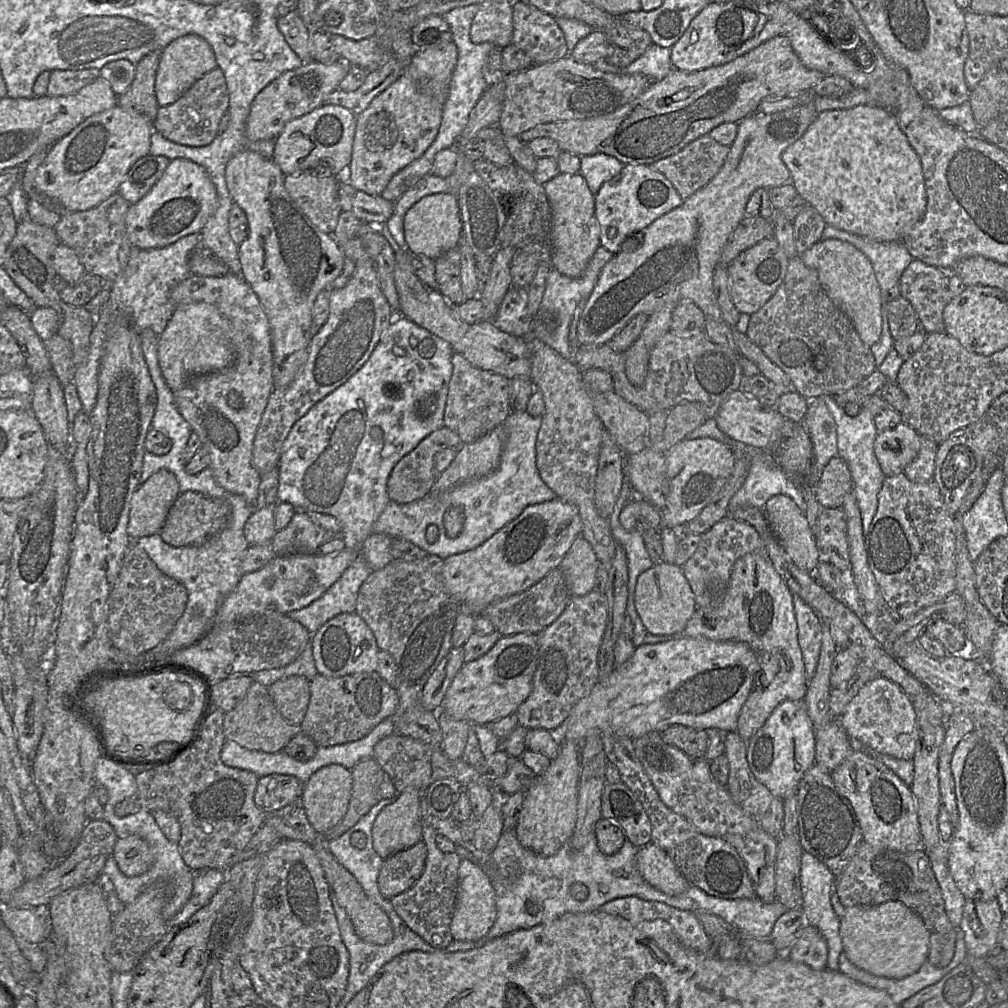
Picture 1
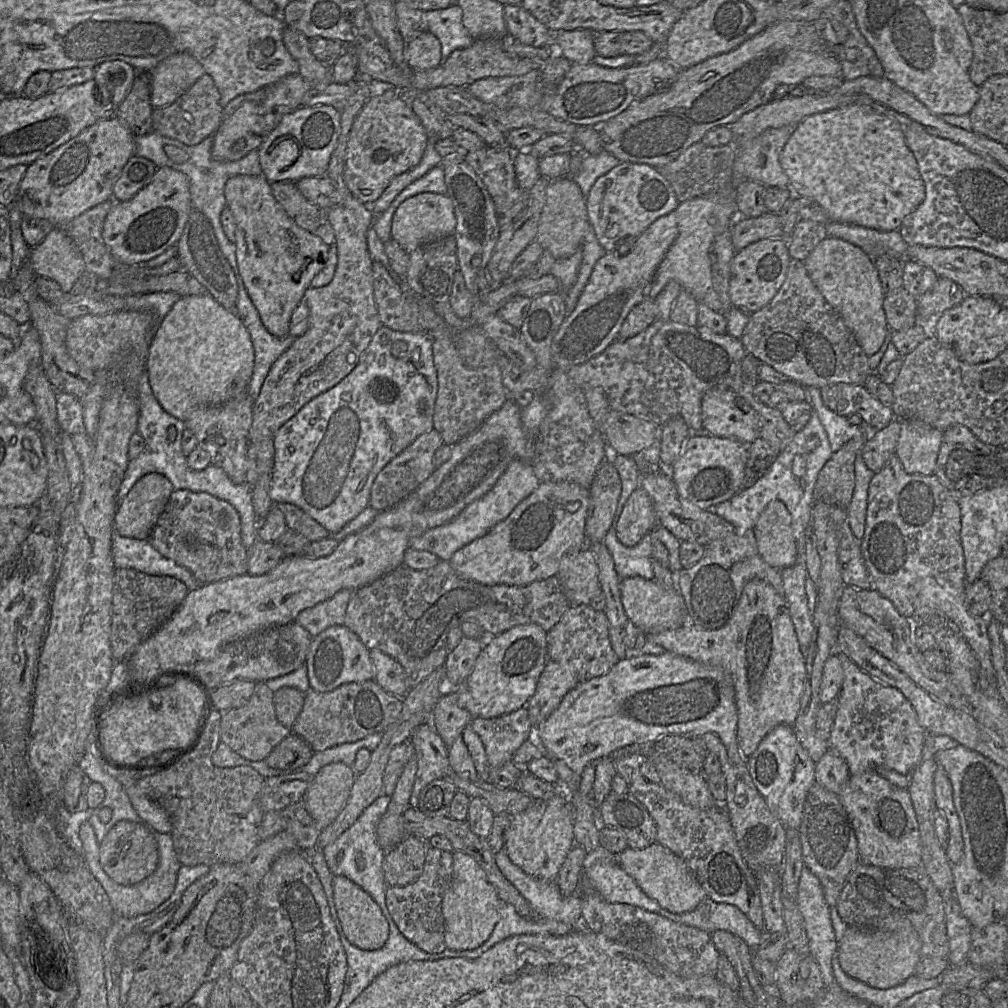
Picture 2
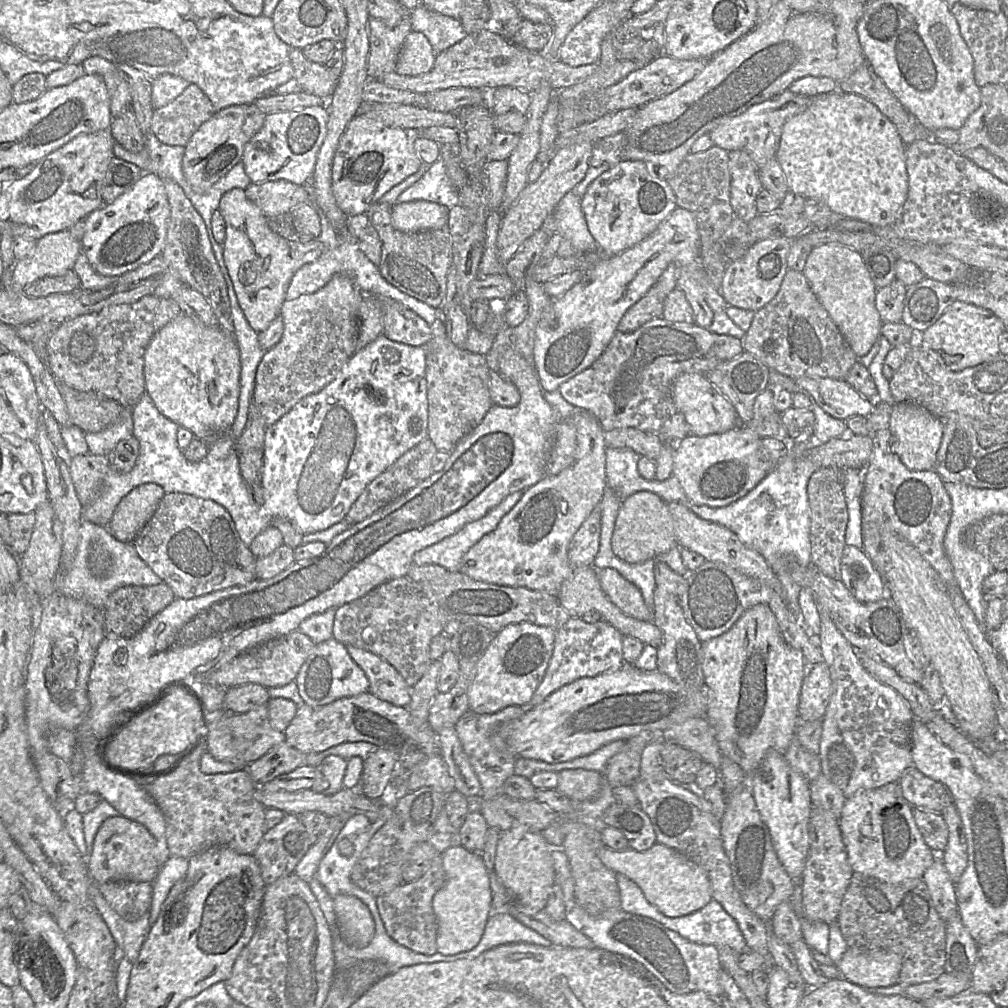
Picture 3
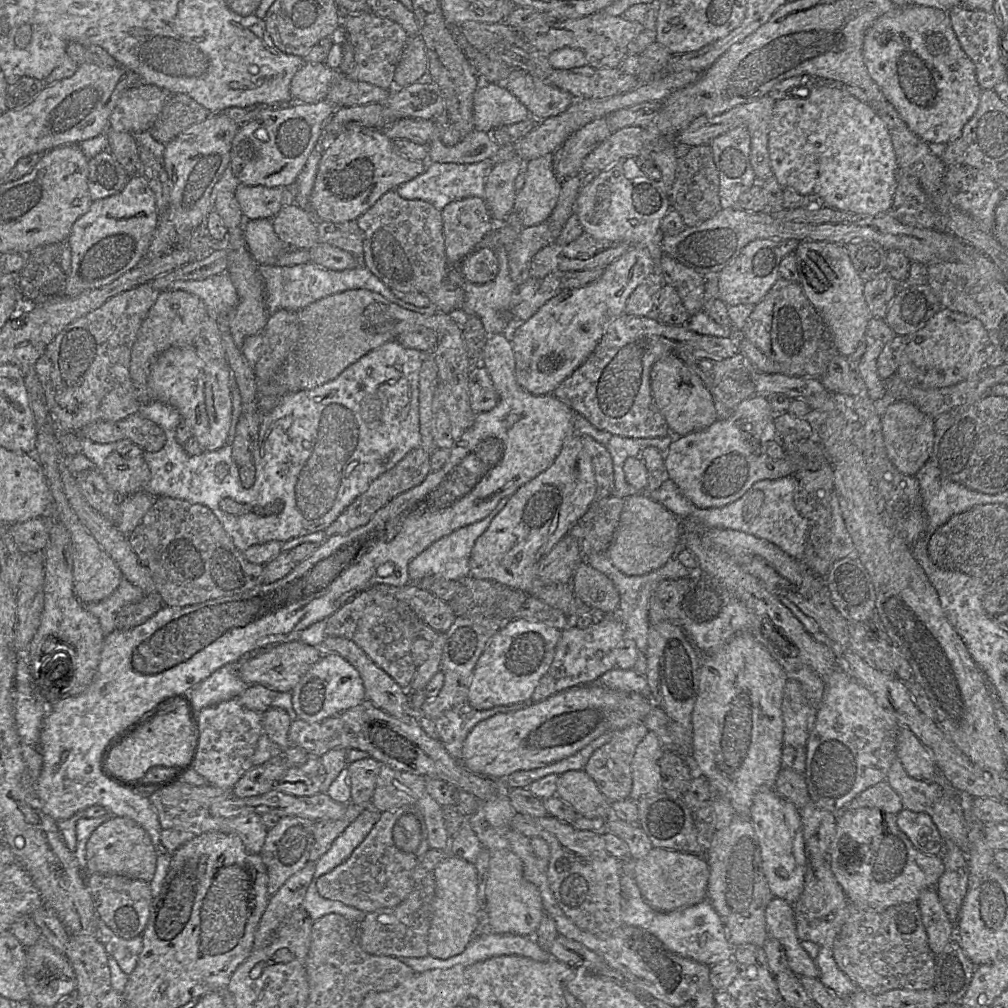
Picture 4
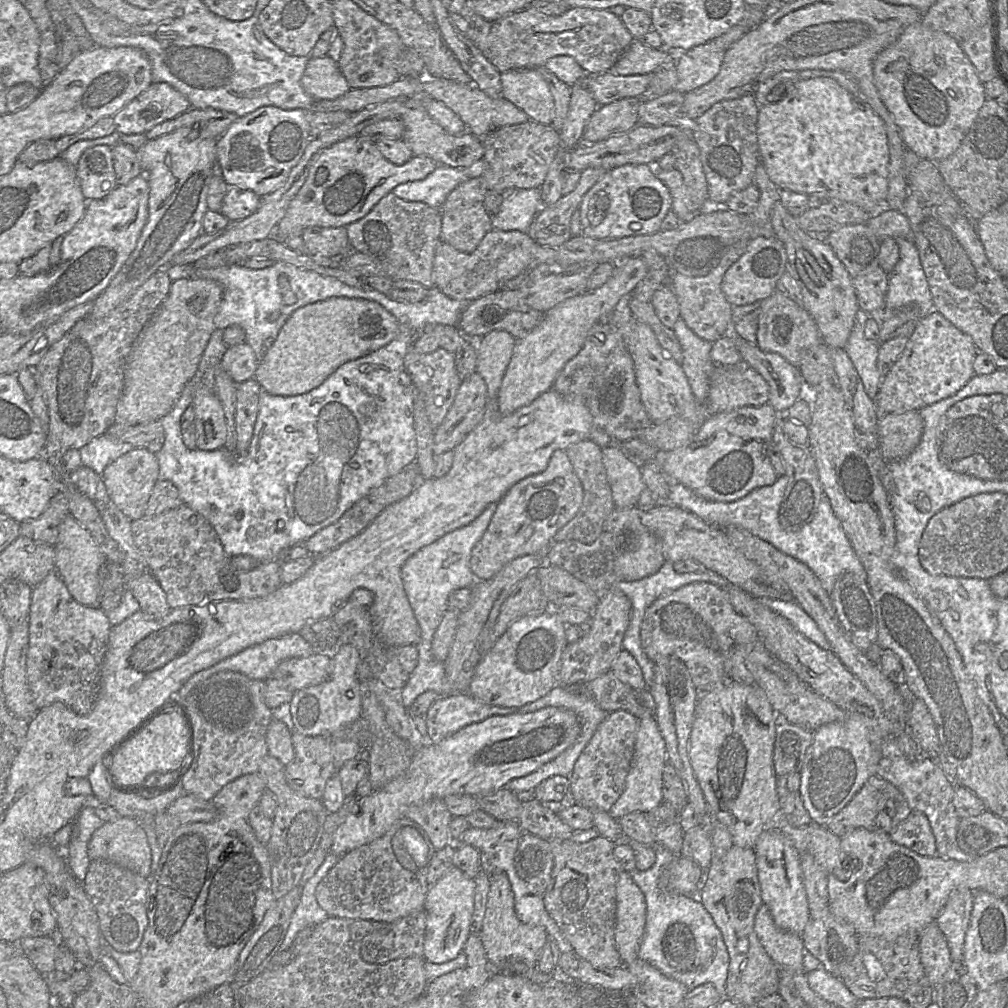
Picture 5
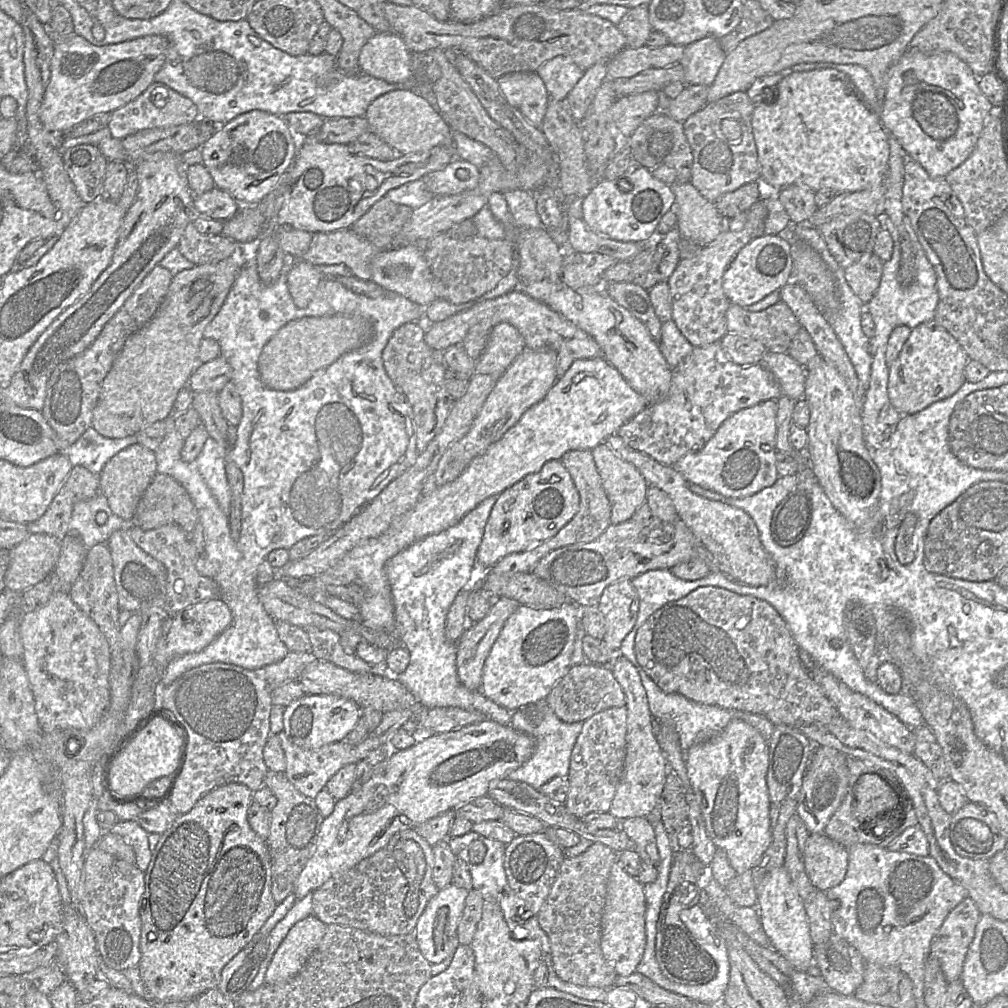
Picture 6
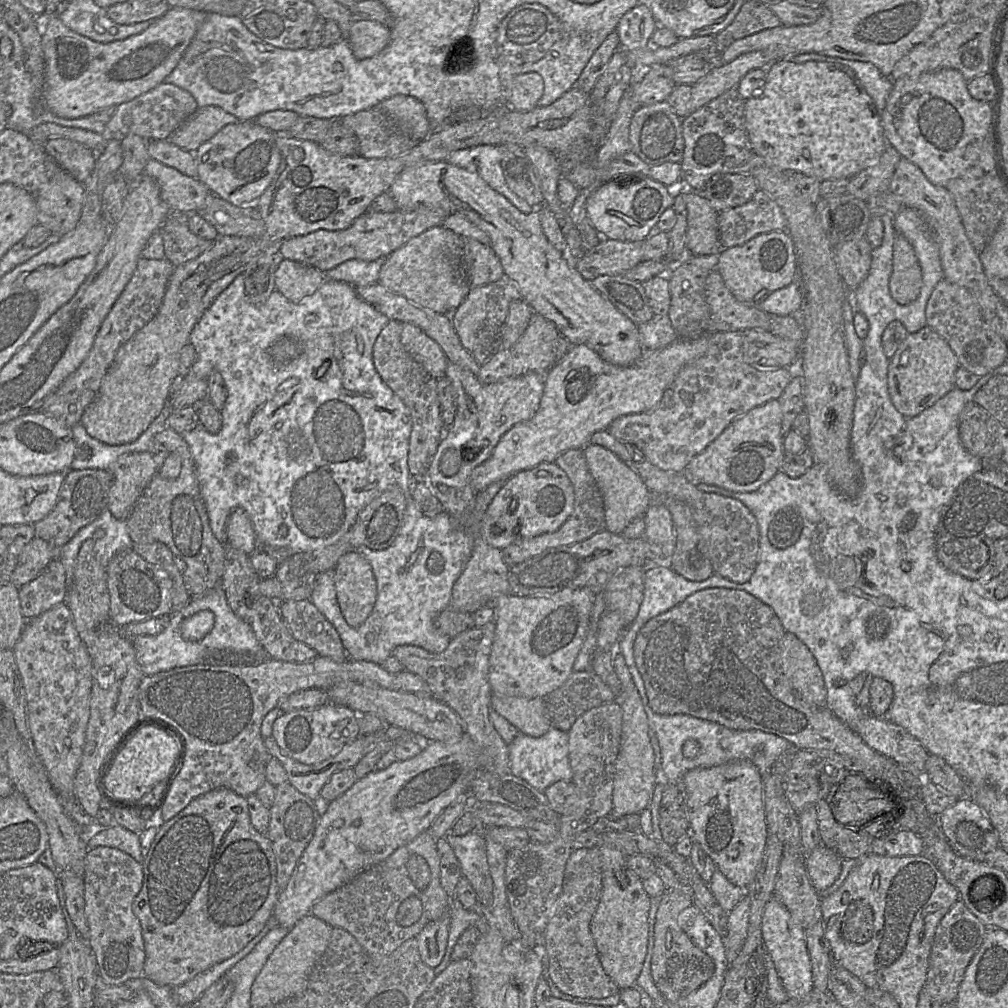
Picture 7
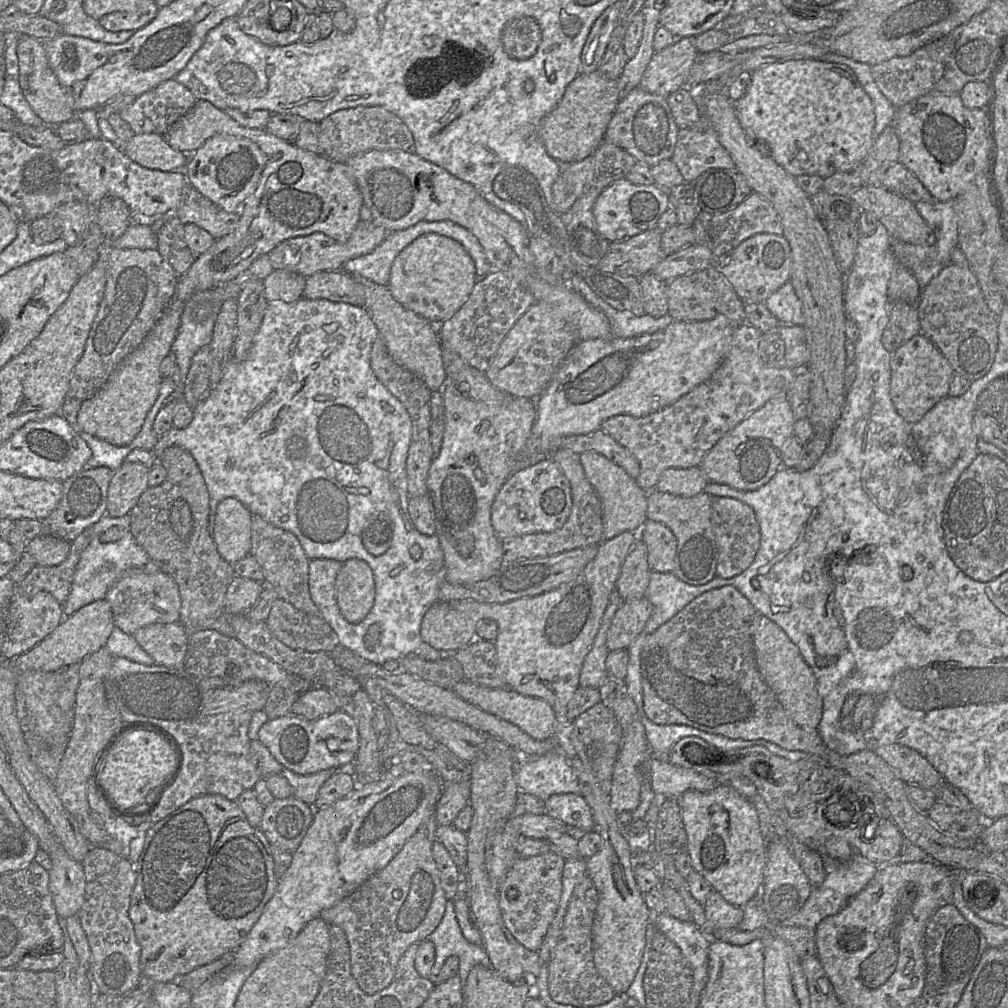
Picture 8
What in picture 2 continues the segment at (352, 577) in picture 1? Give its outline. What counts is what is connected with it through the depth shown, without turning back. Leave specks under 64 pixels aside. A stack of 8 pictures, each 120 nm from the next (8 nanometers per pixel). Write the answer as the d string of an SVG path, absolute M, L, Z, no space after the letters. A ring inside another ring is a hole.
M342 589L331 598L302 610L295 622L304 627L312 637L333 625L343 625L348 602L354 591Z

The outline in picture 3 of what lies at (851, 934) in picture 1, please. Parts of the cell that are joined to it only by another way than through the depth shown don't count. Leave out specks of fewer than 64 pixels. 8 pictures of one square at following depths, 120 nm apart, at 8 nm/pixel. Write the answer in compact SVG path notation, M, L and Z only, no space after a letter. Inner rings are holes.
M848 947L837 967L844 976L844 979L854 984L863 988L883 988L898 983L902 958L899 954L890 950L878 949L865 951Z

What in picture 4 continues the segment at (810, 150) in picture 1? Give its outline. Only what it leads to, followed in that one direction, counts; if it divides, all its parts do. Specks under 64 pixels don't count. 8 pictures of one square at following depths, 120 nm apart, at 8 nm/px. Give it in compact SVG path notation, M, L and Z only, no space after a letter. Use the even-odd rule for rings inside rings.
M826 83L812 88L808 92L808 95L797 96L799 97L786 97L777 100L773 108L768 150L772 173L776 177L778 183L784 189L793 189L793 191L803 196L810 194L820 196L826 202L826 206L845 212L852 212L859 216L875 217L890 212L897 188L898 165L890 133L882 119L867 103L860 101L838 85Z

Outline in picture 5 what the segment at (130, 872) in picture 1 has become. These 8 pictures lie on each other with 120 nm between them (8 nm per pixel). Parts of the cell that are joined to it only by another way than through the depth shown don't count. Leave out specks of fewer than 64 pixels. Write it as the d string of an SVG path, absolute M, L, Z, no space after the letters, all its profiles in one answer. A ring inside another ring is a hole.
M119 817L104 822L88 843L89 859L104 859L148 878L151 874L151 851L146 833L135 818Z

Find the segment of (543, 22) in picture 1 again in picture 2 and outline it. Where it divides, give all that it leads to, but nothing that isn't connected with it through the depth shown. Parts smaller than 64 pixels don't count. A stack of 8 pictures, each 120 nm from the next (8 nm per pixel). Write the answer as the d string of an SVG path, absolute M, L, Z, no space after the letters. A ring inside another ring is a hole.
M504 5L504 19L508 33L520 42L534 47L552 46L554 33L525 9Z

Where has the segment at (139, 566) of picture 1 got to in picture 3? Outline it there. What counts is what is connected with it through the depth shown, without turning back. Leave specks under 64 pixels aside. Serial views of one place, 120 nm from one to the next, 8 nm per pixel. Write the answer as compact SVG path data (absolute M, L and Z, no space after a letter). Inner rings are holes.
M162 582L151 586L123 586L108 598L104 608L104 625L110 636L130 638L137 634L157 613L166 608L176 598L169 585Z

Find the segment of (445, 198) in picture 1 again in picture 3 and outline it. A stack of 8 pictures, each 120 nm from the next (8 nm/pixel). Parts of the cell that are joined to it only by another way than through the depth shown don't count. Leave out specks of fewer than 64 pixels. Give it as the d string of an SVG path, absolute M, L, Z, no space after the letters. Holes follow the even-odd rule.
M426 200L397 202L392 209L392 223L402 232L438 229L448 224L448 217L449 208Z

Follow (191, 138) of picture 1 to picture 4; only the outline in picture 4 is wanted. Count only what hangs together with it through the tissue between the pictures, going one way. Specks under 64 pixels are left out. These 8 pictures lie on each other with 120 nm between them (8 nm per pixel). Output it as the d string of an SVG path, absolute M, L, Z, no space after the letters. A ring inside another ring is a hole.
M187 94L170 95L149 132L156 141L166 145L189 126L205 120L211 114Z

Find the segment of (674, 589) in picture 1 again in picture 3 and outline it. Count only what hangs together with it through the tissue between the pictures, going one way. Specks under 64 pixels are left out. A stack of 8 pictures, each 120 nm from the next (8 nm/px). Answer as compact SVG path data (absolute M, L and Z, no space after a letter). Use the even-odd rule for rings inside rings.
M614 569L598 570L598 579L606 597L625 615L644 622L653 621L653 611L649 609L640 590L631 582L623 578Z

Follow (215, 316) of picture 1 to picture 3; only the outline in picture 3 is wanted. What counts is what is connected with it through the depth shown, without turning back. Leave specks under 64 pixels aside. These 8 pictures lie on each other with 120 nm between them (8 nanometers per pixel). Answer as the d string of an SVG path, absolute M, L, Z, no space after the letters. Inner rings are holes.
M184 313L155 332L145 352L146 392L156 407L161 414L180 427L188 428L195 438L207 445L220 435L230 433L238 409L240 373L240 351L234 336L228 335L219 326L205 326Z

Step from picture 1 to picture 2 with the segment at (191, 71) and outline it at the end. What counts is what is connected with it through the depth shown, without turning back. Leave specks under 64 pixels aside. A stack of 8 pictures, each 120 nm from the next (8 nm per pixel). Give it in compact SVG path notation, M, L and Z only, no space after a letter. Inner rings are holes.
M182 52L165 58L146 73L150 75L150 101L155 109L177 100L205 74L205 70L193 56Z

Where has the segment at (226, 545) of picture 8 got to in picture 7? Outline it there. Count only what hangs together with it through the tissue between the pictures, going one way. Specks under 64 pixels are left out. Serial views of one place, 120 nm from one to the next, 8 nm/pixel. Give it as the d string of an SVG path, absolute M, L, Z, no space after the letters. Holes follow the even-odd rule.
M236 508L229 516L227 543L247 555L257 550L257 539L253 524L243 508Z

